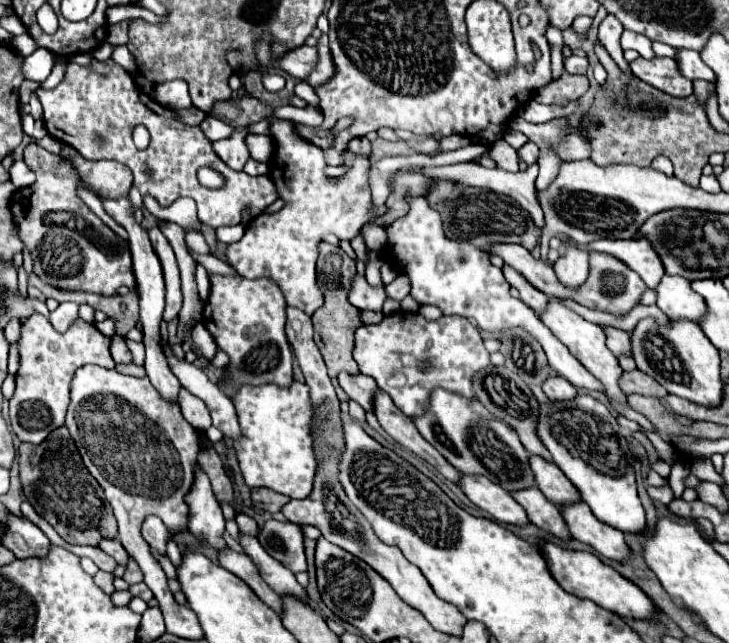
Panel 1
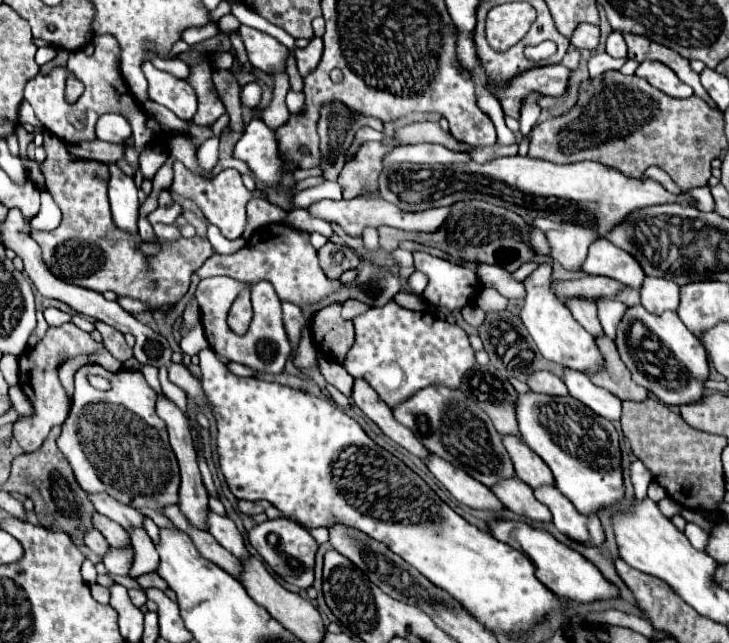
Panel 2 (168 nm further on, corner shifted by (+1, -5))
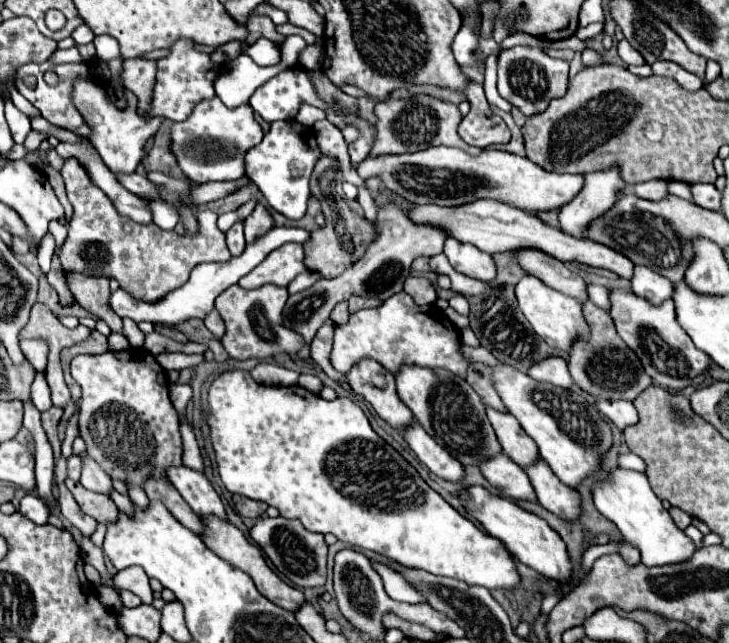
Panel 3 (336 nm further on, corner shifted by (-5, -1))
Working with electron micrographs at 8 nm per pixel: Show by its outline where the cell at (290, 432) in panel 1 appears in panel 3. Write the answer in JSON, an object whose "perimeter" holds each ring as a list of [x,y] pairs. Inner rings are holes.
{"perimeter":[[[228,370],[210,384],[208,404],[212,412],[208,416],[210,438],[218,472],[228,492],[276,506],[280,516],[296,518],[312,532],[332,532],[342,542],[372,550],[404,566],[422,568],[488,590],[508,592],[522,584],[516,562],[506,546],[474,526],[432,490],[416,468],[372,430],[366,414],[350,398],[328,402],[300,386],[266,386],[254,382],[246,370]]]}

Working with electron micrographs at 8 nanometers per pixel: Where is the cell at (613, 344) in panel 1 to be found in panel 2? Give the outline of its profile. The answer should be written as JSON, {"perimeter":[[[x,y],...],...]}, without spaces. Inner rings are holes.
{"perimeter":[[[570,298],[570,302],[566,304],[568,310],[572,312],[572,316],[592,334],[592,336],[602,336],[602,326],[600,320],[596,316],[596,304],[594,302],[586,302],[586,298]]]}

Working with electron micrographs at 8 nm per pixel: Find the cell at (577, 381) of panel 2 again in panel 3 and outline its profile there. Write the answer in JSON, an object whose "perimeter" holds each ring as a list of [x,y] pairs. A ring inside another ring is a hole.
{"perimeter":[[[594,398],[596,408],[600,410],[602,416],[606,416],[612,424],[618,428],[626,428],[630,424],[636,424],[636,408],[628,400],[604,400],[604,398]]]}

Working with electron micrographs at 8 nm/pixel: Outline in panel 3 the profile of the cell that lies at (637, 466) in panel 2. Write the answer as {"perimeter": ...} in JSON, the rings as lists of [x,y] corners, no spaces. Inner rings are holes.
{"perimeter":[[[632,452],[622,454],[618,462],[620,462],[620,468],[630,468],[630,470],[636,470],[636,472],[644,472],[646,470],[644,461]]]}

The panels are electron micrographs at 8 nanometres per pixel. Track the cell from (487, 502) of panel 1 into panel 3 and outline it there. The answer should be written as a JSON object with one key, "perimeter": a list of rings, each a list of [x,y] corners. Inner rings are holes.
{"perimeter":[[[414,422],[404,430],[404,438],[408,446],[414,450],[414,454],[418,456],[418,460],[430,468],[430,472],[450,482],[464,480],[466,476],[464,466],[456,458],[452,458],[442,446],[438,446],[436,440],[432,440],[432,436],[428,436],[418,422]]]}

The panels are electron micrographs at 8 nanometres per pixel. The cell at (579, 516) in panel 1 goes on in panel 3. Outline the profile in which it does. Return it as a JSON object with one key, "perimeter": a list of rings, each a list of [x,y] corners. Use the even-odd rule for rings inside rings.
{"perimeter":[[[538,462],[530,468],[526,468],[526,474],[540,498],[540,504],[556,514],[558,518],[566,522],[576,522],[582,516],[582,506],[580,506],[580,494],[568,486],[564,486],[552,470],[548,470],[546,462]]]}

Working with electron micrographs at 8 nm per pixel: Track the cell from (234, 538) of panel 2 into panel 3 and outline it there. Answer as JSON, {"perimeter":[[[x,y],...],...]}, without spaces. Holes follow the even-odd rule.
{"perimeter":[[[178,466],[168,470],[168,478],[196,516],[216,516],[220,520],[226,520],[224,504],[204,474],[186,466]]]}

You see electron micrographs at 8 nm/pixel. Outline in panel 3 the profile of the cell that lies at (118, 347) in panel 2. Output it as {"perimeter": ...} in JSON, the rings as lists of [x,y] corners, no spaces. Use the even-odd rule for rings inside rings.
{"perimeter":[[[68,272],[70,292],[74,294],[76,302],[84,306],[92,316],[104,320],[112,332],[122,332],[122,318],[114,314],[110,308],[110,288],[108,278],[92,278],[76,272]]]}

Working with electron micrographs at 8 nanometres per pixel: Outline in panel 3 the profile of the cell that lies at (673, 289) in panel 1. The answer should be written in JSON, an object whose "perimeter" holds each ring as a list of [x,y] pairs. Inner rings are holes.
{"perimeter":[[[636,266],[632,276],[632,292],[646,298],[654,306],[660,306],[664,300],[672,298],[674,284],[654,270],[648,270],[648,266]]]}

